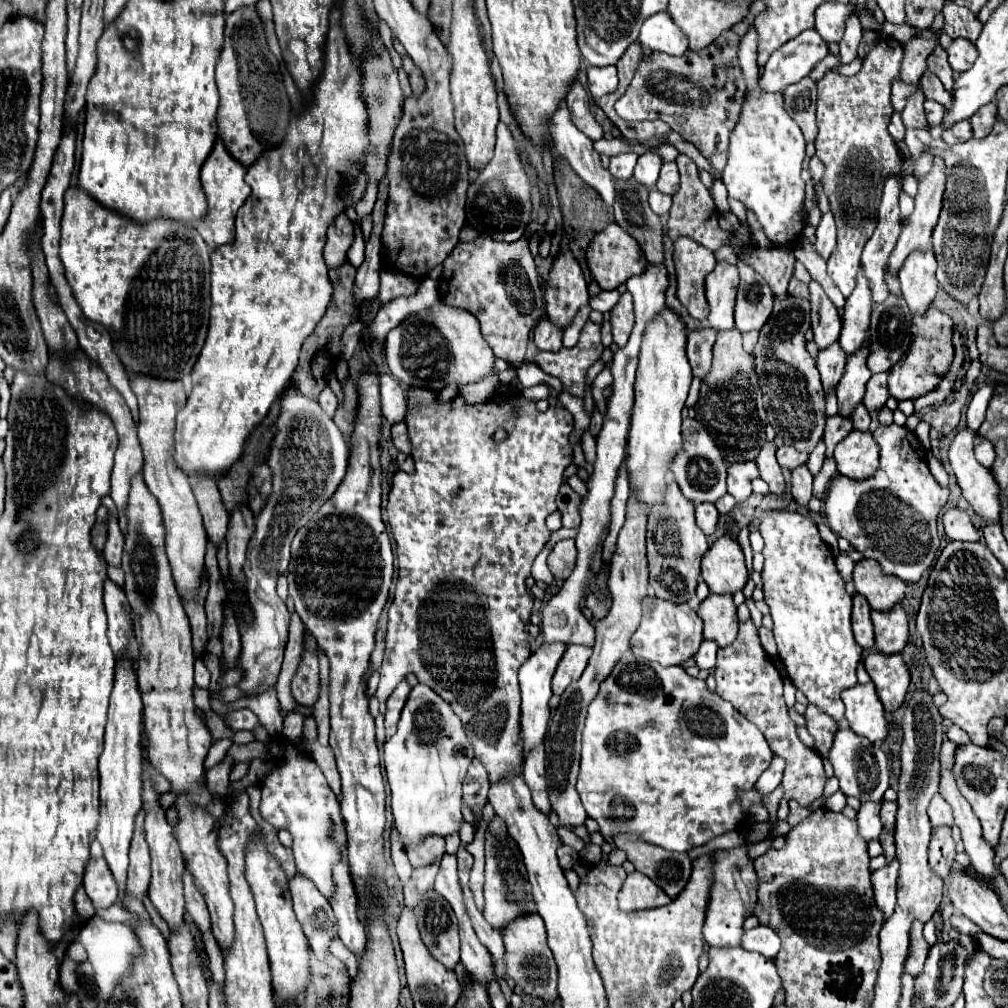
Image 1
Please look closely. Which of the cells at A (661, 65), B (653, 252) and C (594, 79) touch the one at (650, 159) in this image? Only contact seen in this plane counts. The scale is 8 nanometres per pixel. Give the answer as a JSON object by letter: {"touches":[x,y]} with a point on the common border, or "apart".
{"A":"apart","B":{"touches":[641,182]},"C":"apart"}

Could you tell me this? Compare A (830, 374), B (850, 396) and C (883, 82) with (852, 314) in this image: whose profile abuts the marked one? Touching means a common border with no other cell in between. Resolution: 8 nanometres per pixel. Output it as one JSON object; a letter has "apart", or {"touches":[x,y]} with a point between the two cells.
{"A":{"touches":[841,348]},"B":{"touches":[857,349]},"C":{"touches":[855,284]}}

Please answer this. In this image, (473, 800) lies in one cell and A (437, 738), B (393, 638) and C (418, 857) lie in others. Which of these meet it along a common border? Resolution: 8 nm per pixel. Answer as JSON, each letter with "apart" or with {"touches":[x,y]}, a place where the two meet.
{"A":{"touches":[463,779]},"B":{"touches":[484,768]},"C":"apart"}

